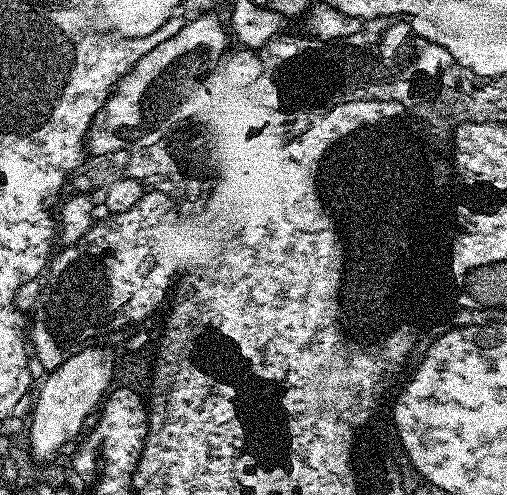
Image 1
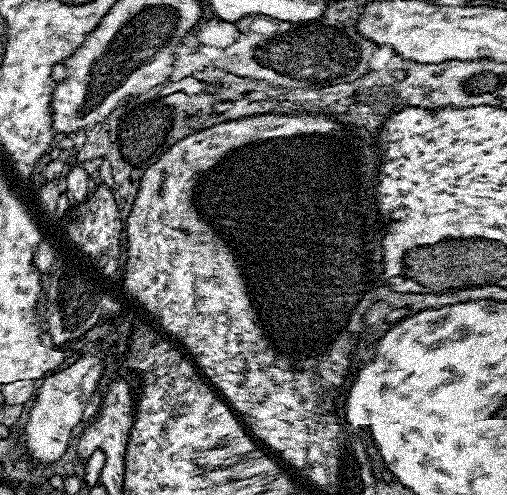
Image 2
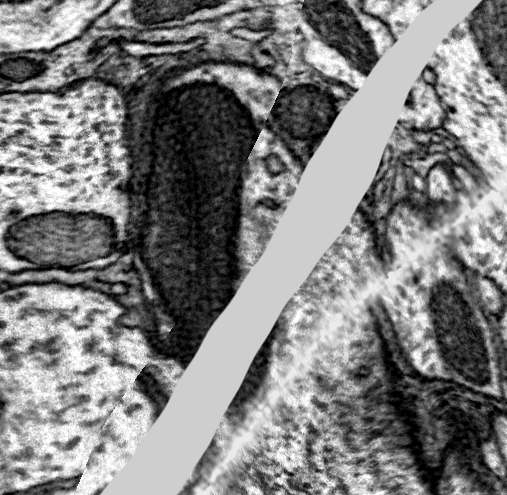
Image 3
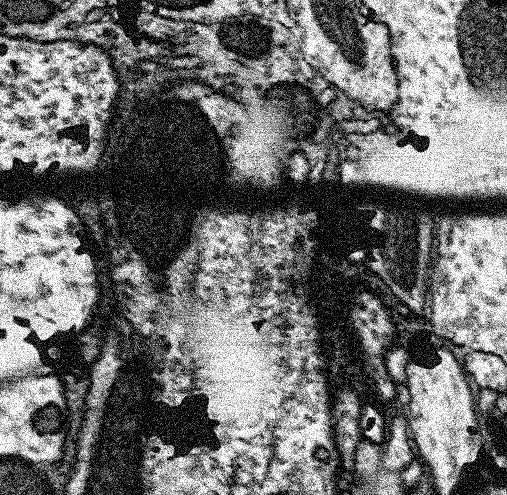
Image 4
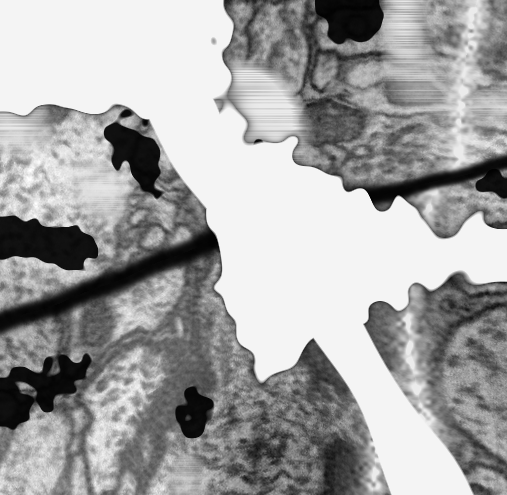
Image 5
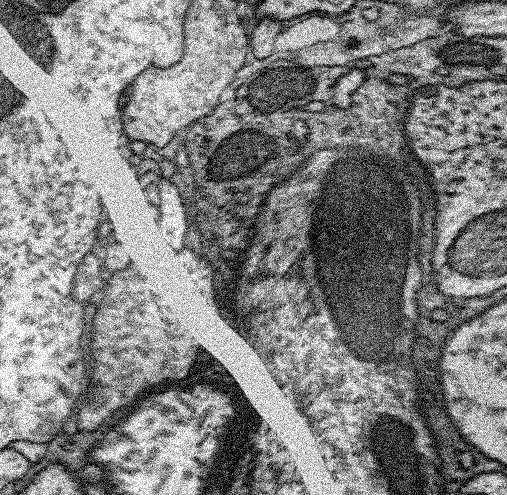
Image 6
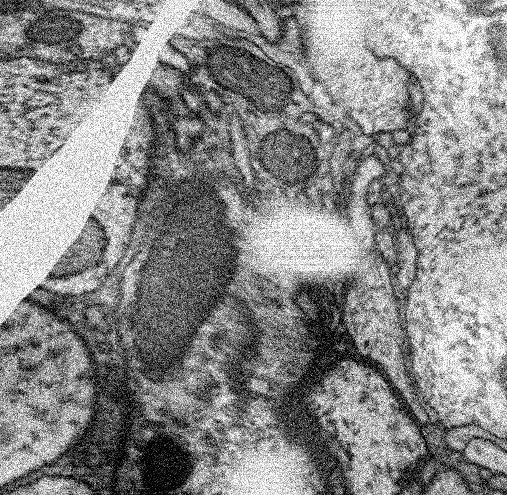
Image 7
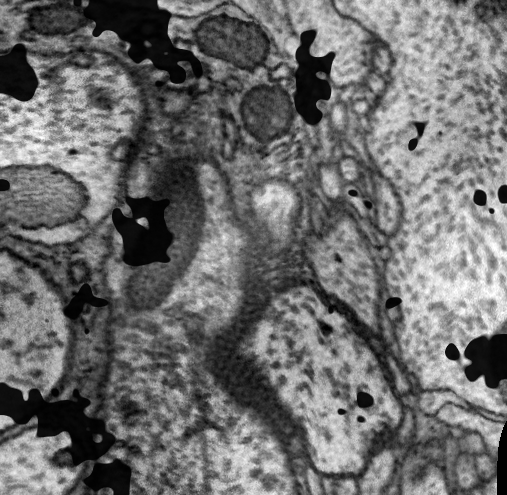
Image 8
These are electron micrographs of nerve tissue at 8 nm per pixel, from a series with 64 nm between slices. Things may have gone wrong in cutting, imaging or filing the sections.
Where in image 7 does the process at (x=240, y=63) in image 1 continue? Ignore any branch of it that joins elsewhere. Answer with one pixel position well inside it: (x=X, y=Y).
(x=256, y=6)

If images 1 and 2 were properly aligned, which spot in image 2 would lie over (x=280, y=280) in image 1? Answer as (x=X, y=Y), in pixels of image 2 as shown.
(x=197, y=279)

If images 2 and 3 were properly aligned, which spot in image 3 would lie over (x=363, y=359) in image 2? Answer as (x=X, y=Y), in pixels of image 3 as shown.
(x=139, y=324)

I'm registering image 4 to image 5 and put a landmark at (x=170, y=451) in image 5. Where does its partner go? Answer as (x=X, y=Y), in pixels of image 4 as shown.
(x=307, y=375)

